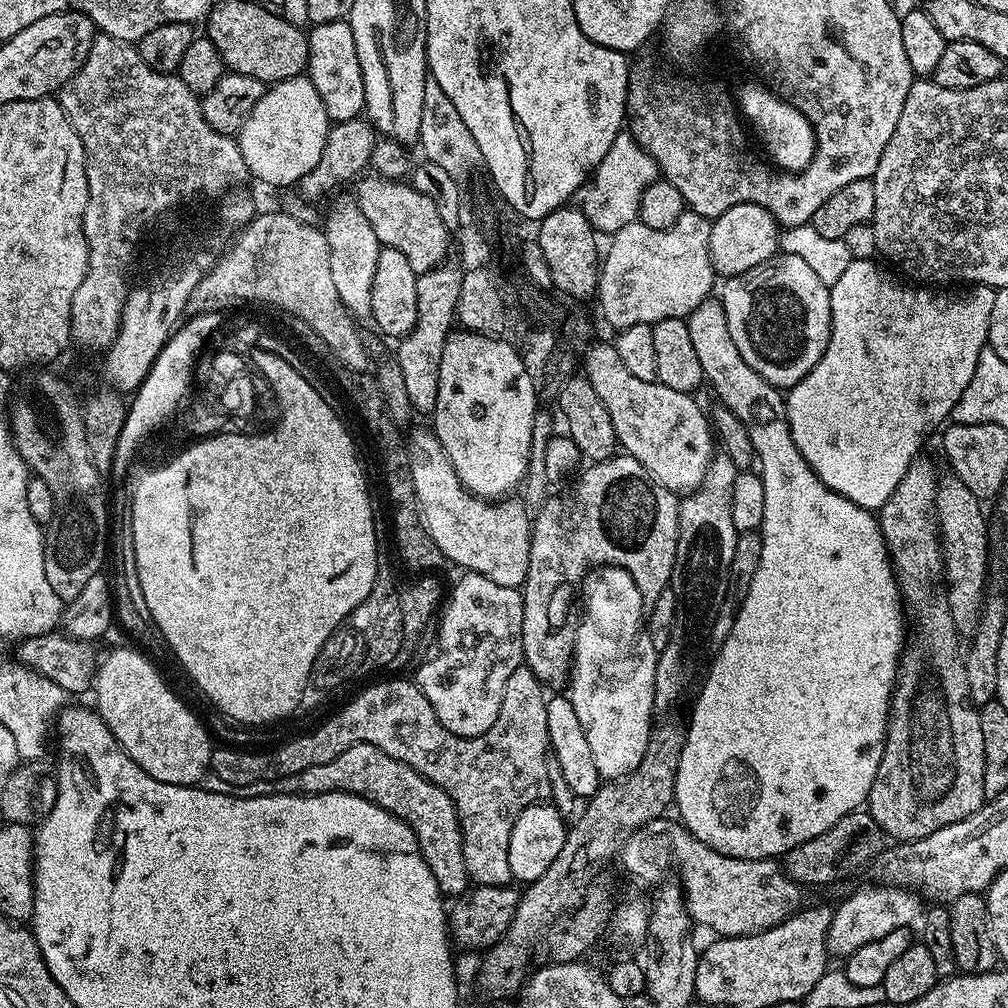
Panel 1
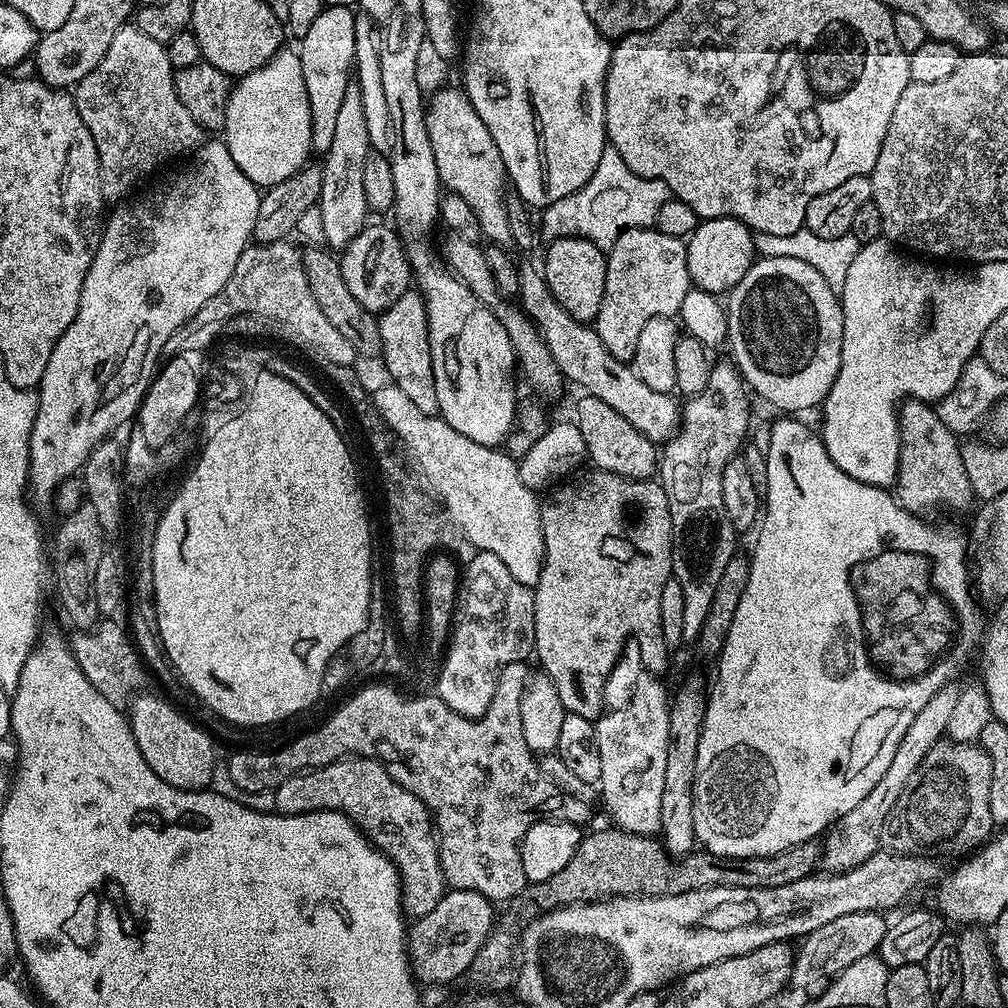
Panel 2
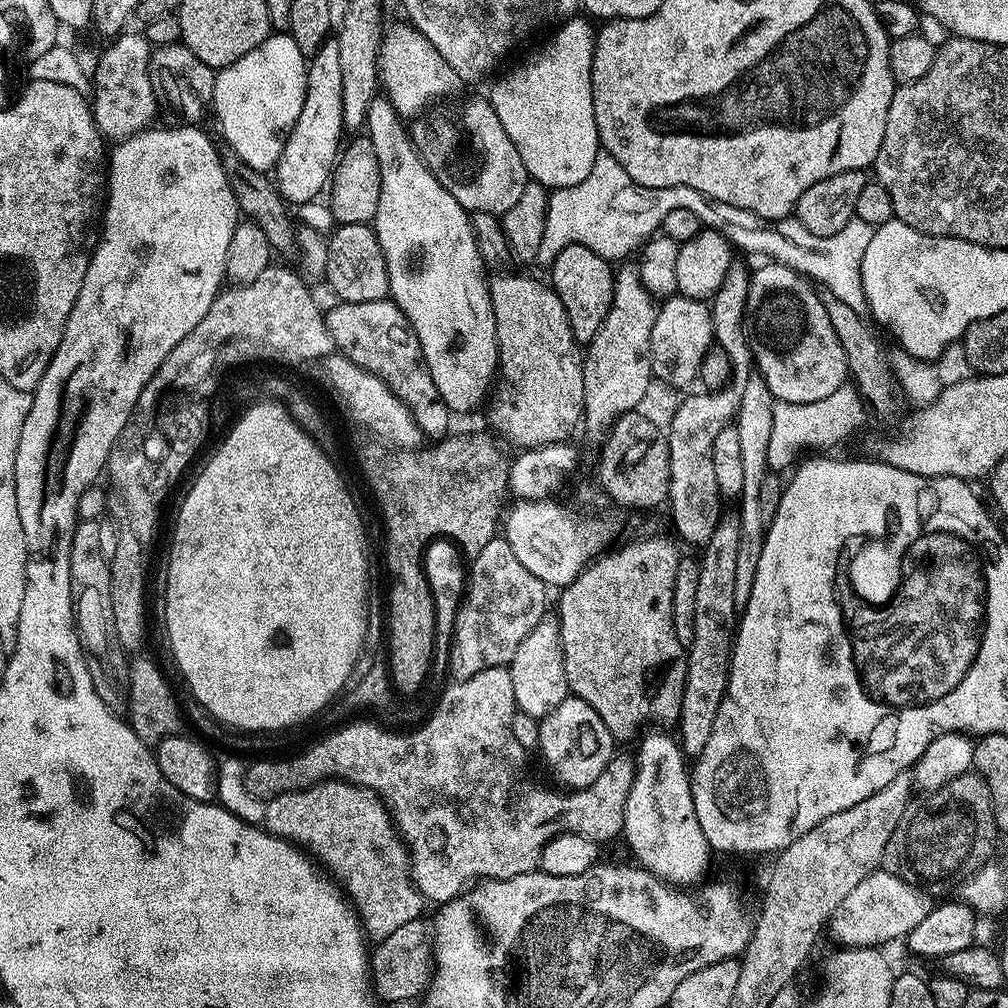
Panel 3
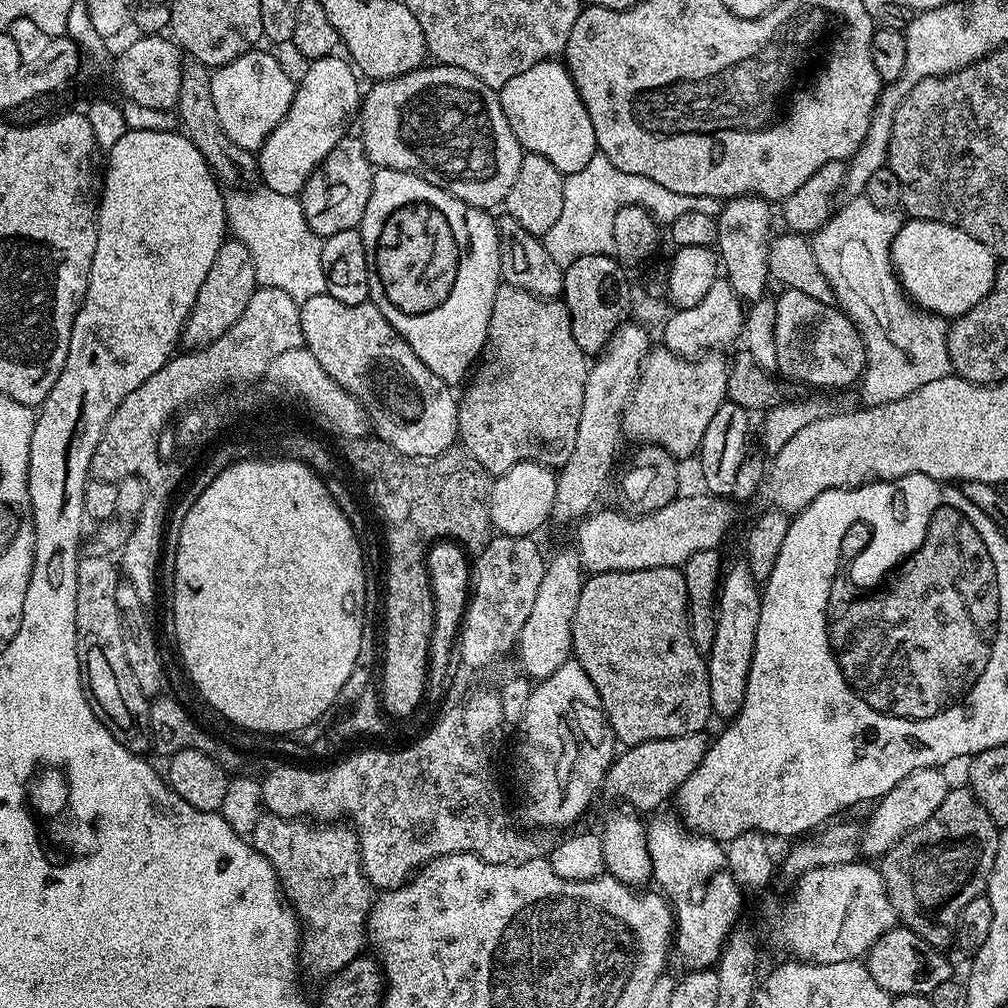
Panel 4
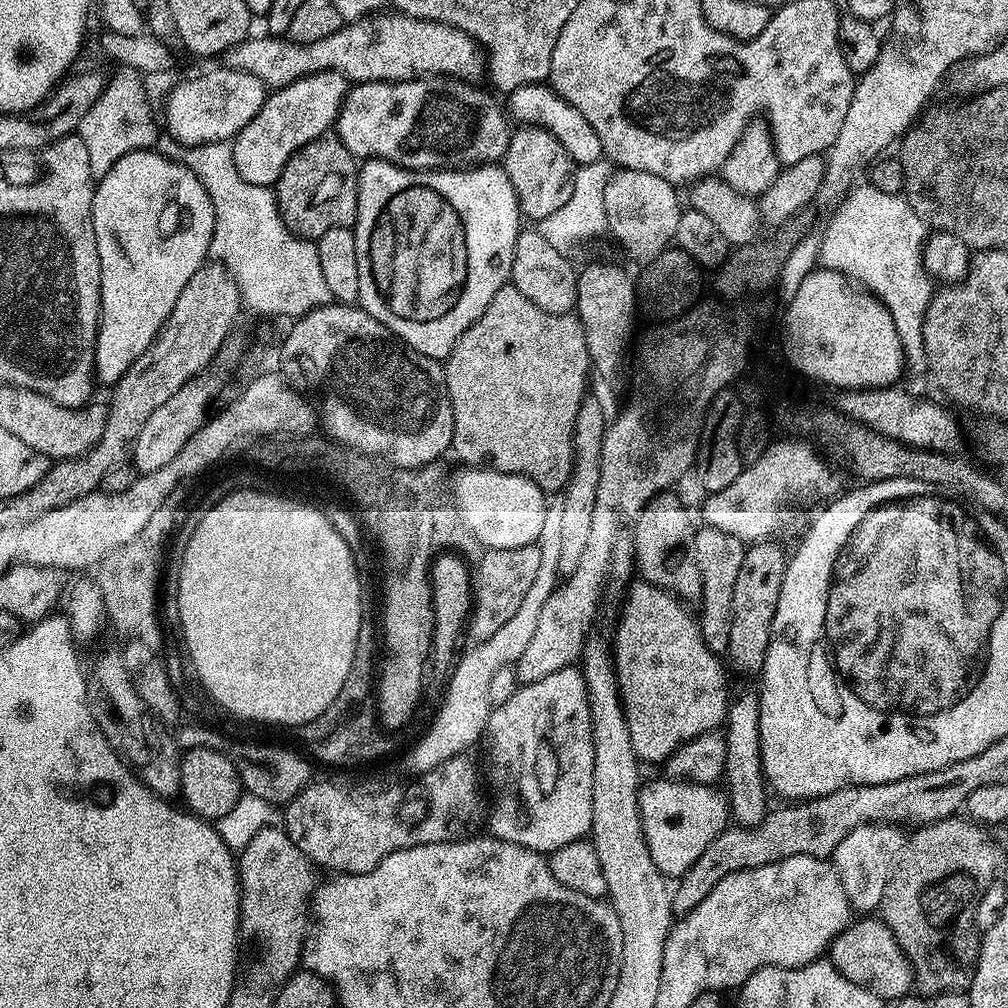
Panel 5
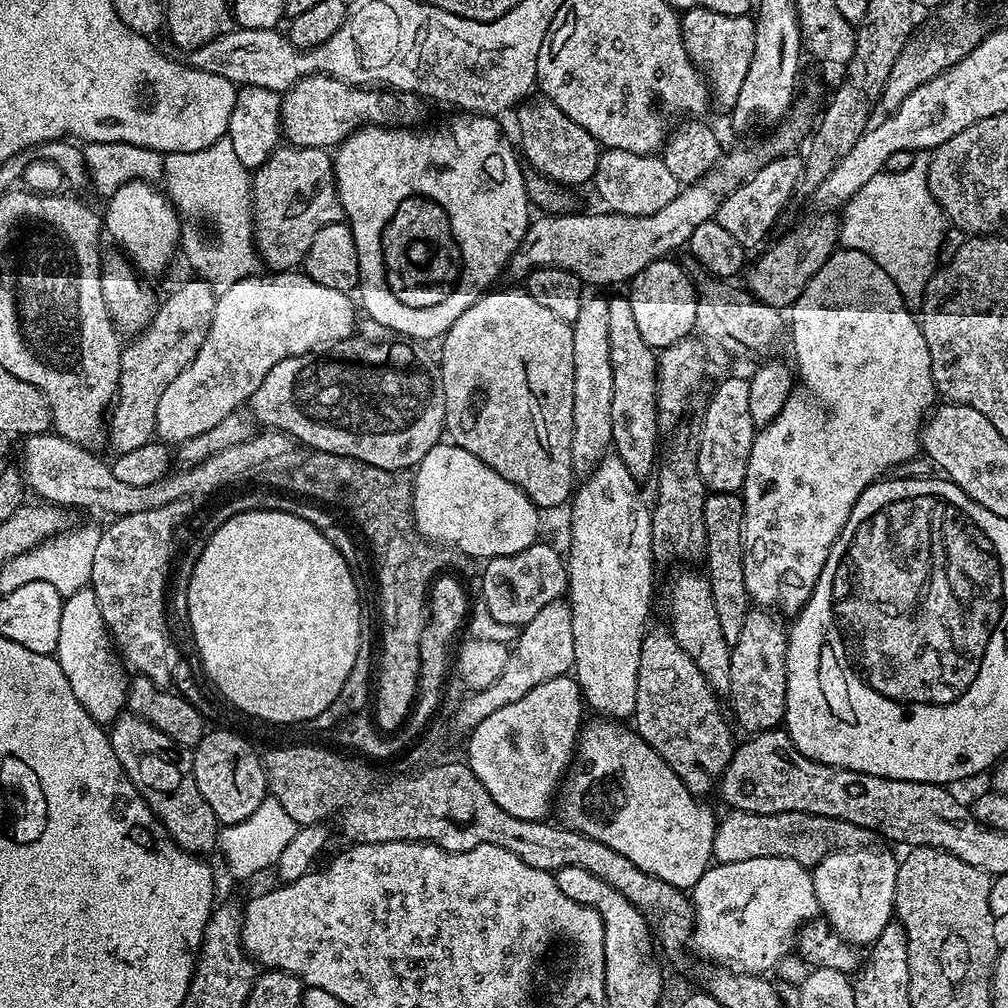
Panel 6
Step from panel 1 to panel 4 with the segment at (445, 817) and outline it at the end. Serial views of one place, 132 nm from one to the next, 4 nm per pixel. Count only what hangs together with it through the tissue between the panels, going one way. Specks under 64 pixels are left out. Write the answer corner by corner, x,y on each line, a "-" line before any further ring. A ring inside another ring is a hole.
262,814
250,844
270,862
284,899
302,922
298,964
303,975
327,978
354,962
366,948
368,911
374,899
372,883
360,869
355,828
344,822
309,822

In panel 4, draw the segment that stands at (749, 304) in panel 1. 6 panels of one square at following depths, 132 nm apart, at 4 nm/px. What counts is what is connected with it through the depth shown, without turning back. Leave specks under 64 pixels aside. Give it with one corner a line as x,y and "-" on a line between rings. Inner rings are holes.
785,287
781,292
781,296
775,297
774,318
779,375
789,376
792,380
805,380
820,388
855,385
864,372
864,343
852,319
839,307
823,305
799,290

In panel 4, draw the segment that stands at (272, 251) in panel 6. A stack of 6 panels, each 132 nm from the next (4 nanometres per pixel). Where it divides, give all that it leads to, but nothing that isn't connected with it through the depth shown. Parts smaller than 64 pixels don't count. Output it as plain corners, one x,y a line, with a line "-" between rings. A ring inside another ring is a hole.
359,135
343,136
338,146
334,146
328,157
312,171
306,186
300,191
298,199
310,230
323,238
338,234
338,230
359,229
366,214
366,202
370,202
373,171
374,166
368,160

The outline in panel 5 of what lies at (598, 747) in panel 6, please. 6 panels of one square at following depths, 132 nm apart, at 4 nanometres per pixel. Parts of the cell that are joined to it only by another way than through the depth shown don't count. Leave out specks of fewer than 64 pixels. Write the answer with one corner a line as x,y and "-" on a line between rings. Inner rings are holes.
659,778
640,789
640,821
654,866
666,878
679,878
730,824
730,801
719,787

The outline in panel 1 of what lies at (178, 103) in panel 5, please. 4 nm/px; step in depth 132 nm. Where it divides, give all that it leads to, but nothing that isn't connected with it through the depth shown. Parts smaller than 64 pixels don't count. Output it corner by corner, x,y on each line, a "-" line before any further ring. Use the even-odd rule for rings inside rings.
301,74
273,84
264,91
240,129
238,143
253,177
257,176
272,188
288,188
291,184
292,187
299,185
301,178
318,166
329,127
322,94
314,90
314,82
309,76

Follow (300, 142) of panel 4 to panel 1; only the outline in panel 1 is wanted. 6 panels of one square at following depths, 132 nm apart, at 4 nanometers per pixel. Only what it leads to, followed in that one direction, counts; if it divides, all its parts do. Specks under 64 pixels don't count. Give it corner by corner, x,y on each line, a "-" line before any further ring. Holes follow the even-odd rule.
347,19
318,24
308,32
306,75
314,82
314,90
322,94
322,106
326,106
329,121
341,124
357,119
364,112
366,86
362,82
362,66
358,66
354,30
350,30

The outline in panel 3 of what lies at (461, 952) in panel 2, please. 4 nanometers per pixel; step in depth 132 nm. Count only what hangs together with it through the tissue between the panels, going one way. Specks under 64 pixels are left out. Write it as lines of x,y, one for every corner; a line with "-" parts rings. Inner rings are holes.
423,919
398,926
394,934
379,941
370,952
370,975
374,991
381,1001
416,1000
428,991
434,967
434,940

